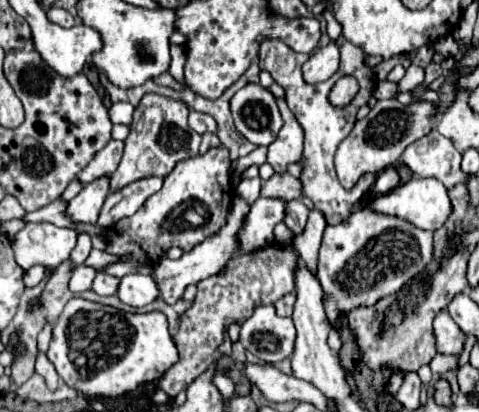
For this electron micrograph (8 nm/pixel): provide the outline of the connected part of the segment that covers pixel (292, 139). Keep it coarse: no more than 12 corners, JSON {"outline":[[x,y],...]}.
{"outline":[[278,100],[284,126],[268,146],[276,172],[302,156],[304,130],[284,100]]}

